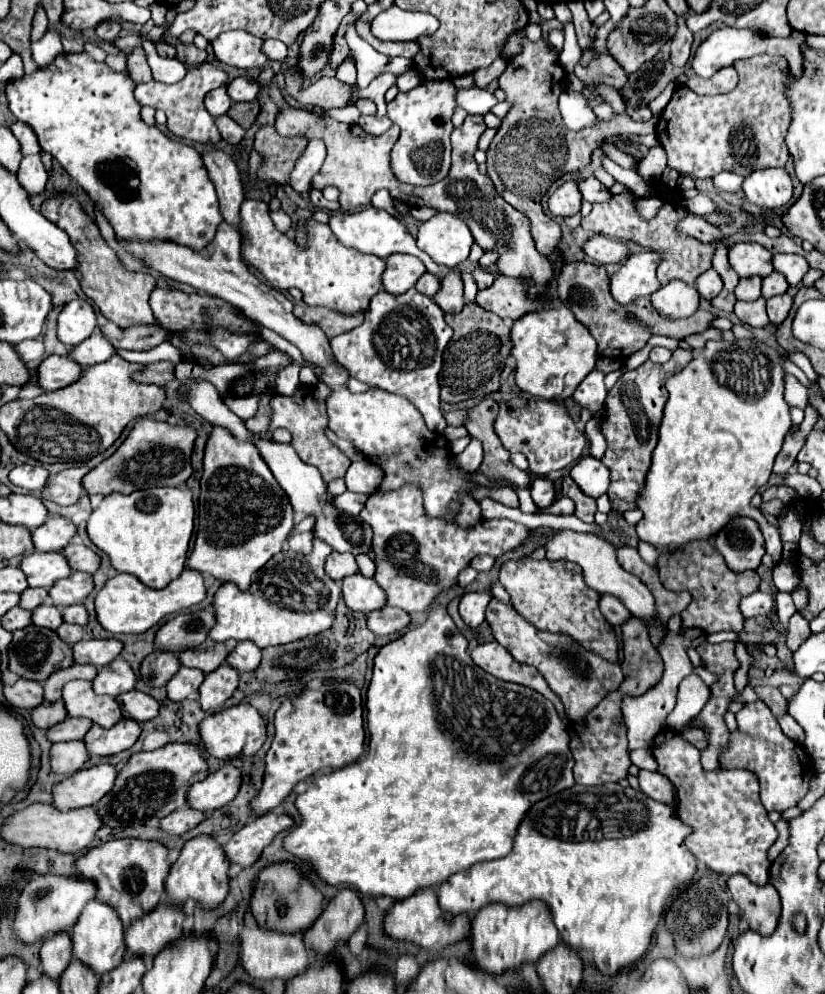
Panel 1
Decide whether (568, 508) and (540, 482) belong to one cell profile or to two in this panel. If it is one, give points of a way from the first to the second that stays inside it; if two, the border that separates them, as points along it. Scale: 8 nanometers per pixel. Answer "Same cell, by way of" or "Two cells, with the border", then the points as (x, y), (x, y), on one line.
Two cells, with the border (541, 510), (547, 509), (548, 507), (553, 505), (553, 503), (558, 498)

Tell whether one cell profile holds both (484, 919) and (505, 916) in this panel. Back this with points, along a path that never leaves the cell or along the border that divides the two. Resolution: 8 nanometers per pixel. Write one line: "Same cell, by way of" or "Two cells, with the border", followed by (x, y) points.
Same cell, by way of (493, 913)

